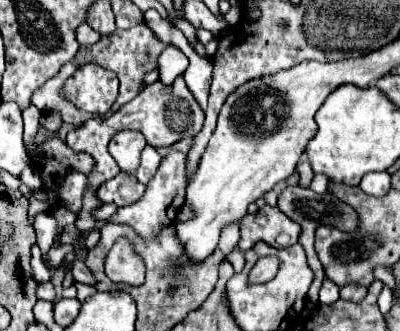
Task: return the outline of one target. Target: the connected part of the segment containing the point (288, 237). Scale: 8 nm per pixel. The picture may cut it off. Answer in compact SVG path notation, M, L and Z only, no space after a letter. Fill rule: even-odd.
M263 206L257 214L247 214L241 220L241 250L251 250L259 240L273 248L287 248L299 242L301 228L289 220L279 208Z

